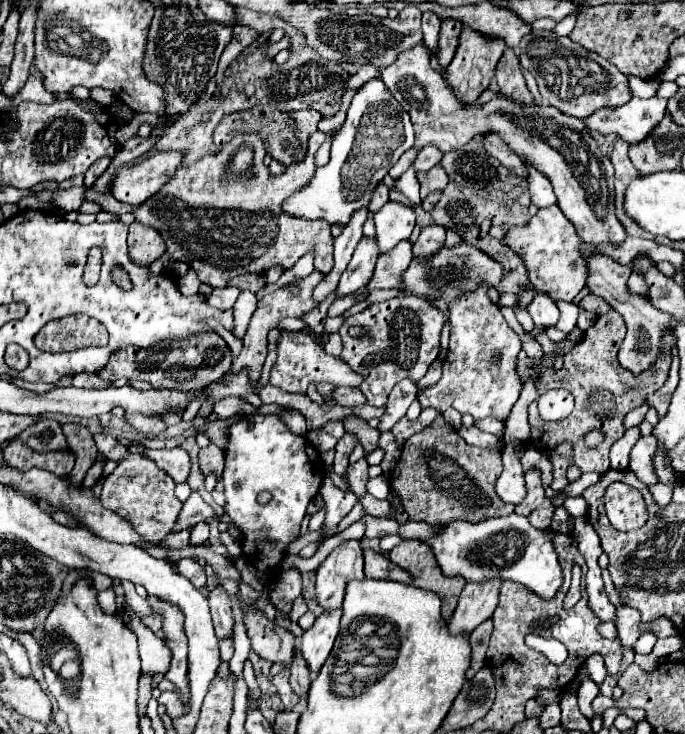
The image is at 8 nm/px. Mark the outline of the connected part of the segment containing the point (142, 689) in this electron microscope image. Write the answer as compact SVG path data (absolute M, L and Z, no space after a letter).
M143 675L139 679L139 715L145 713L149 699L151 699L151 675Z

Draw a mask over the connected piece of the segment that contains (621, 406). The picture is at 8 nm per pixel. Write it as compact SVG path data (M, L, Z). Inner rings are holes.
M611 307L605 315L599 315L595 319L595 323L585 331L583 339L573 347L573 351L569 351L563 357L563 367L559 371L553 373L553 369L549 369L543 373L543 377L537 383L539 395L549 389L569 389L573 393L575 409L567 419L545 421L539 417L537 403L529 405L531 445L537 449L553 449L561 441L571 441L573 449L575 449L573 451L575 465L581 471L595 471L601 477L609 469L607 455L609 455L611 445L625 433L625 427L623 427L625 415L631 409L643 405L647 401L647 397L657 393L669 377L669 371L665 371L661 367L661 363L655 363L655 367L651 371L643 371L639 379L635 379L631 371L623 371L617 361L617 351L623 341L623 335L625 335L623 317ZM621 395L623 395L623 399L621 399ZM591 429L601 429L605 433L605 441L597 449L587 449L587 445L583 443L585 431L591 431Z

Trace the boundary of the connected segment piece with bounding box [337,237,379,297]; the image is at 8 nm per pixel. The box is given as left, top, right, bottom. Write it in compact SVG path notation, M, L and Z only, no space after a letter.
M363 237L359 247L355 247L355 253L351 257L351 263L347 265L347 271L343 271L341 275L337 297L357 291L361 285L365 285L373 277L377 255L379 255L377 237Z

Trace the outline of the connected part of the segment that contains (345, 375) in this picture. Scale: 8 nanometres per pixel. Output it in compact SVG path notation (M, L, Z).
M301 331L285 333L277 343L277 353L279 353L277 363L271 369L271 385L287 393L307 395L307 387L319 383L331 383L333 387L359 387L359 383L363 383L363 375L351 371L351 367L347 367L347 363L343 363L341 357L333 357L325 353L325 349L307 333Z

